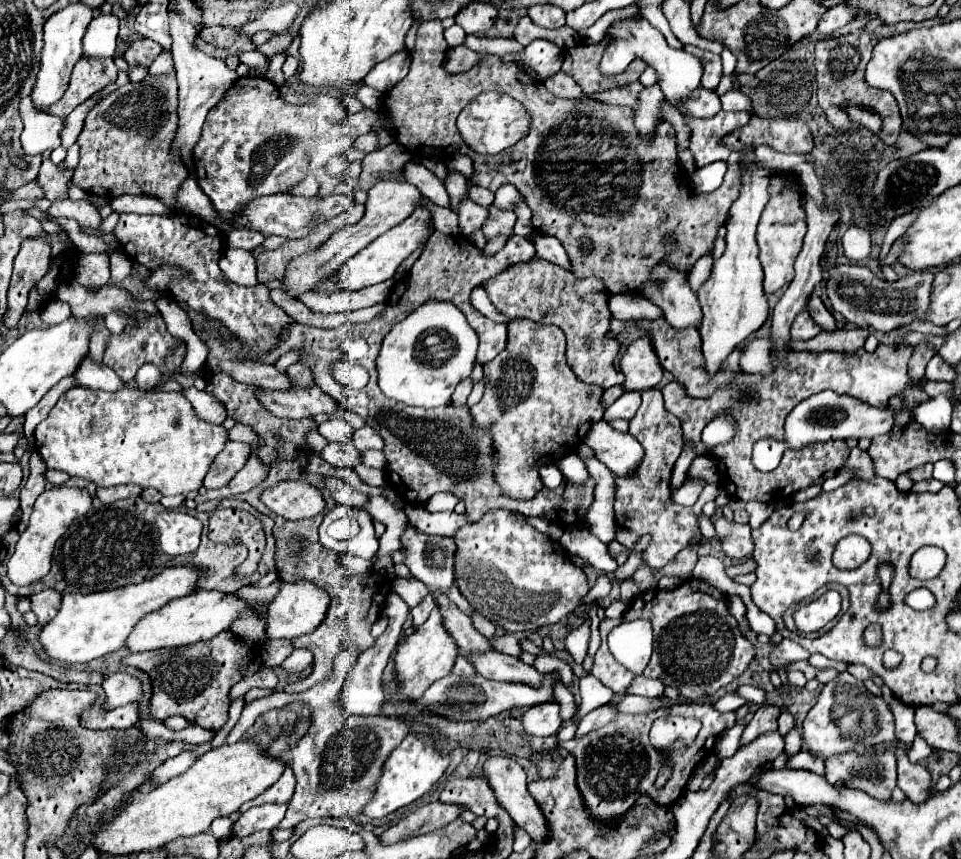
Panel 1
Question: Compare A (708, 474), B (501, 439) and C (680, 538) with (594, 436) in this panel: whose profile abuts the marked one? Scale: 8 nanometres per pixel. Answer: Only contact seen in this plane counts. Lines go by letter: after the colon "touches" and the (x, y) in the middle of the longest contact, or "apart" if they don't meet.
A: apart
B: touches (591, 428)
C: touches (642, 457)

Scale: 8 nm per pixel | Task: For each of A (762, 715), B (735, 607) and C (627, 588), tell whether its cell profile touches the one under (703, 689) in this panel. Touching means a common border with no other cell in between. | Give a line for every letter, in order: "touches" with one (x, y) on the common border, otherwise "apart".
A: apart
B: touches (734, 618)
C: touches (636, 596)

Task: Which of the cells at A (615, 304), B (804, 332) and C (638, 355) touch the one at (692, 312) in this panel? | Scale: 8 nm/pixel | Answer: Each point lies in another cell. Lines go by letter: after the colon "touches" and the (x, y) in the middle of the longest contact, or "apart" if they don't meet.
A: touches (654, 303)
B: apart
C: apart

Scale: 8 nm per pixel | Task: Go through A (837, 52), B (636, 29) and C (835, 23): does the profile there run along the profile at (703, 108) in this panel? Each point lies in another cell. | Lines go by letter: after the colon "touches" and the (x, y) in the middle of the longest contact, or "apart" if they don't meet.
A: apart
B: touches (691, 93)
C: apart

